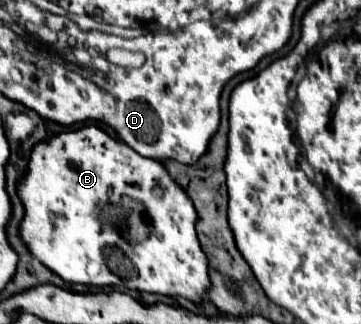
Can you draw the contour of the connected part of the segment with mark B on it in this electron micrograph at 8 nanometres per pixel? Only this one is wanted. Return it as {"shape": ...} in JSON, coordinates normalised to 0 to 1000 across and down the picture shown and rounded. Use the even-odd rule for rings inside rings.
{"shape":[[[238,389],[227,401],[211,401],[211,407],[177,407],[177,414],[161,414],[150,420],[144,432],[133,438],[116,438],[116,444],[100,444],[100,457],[89,463],[89,512],[78,512],[72,537],[66,537],[66,562],[55,562],[55,611],[66,623],[66,642],[72,642],[72,660],[66,660],[66,679],[61,679],[61,698],[55,698],[55,722],[66,735],[66,747],[78,747],[78,765],[83,778],[127,821],[139,827],[150,846],[161,846],[166,858],[183,864],[183,870],[199,870],[199,877],[255,877],[255,883],[355,883],[366,895],[399,895],[399,901],[421,901],[421,907],[454,907],[454,914],[476,914],[476,920],[521,920],[532,932],[554,932],[565,914],[571,914],[571,895],[582,883],[576,870],[576,802],[565,796],[565,778],[554,772],[554,747],[543,735],[543,710],[537,710],[537,691],[543,691],[543,648],[532,636],[532,623],[521,617],[521,605],[510,605],[510,593],[499,586],[499,574],[488,574],[488,562],[476,562],[476,549],[465,549],[454,512],[443,500],[421,500],[416,488],[393,488],[388,475],[377,475],[355,444],[332,438],[332,432],[316,432],[305,426],[294,407],[283,407],[277,395],[266,389]],[[338,605],[355,605],[377,623],[388,623],[399,636],[399,654],[410,660],[416,673],[416,716],[410,728],[399,735],[399,747],[360,747],[338,728],[338,716],[321,704],[321,698],[294,698],[283,679],[277,679],[277,648],[288,630],[332,630]],[[305,765],[321,765],[321,784],[305,784]],[[238,778],[249,784],[255,778],[255,802],[238,802]],[[233,809],[255,809],[249,815],[249,833],[233,833]]]}

